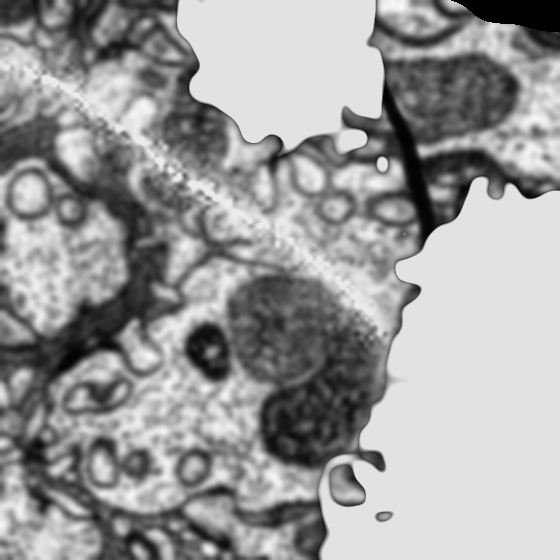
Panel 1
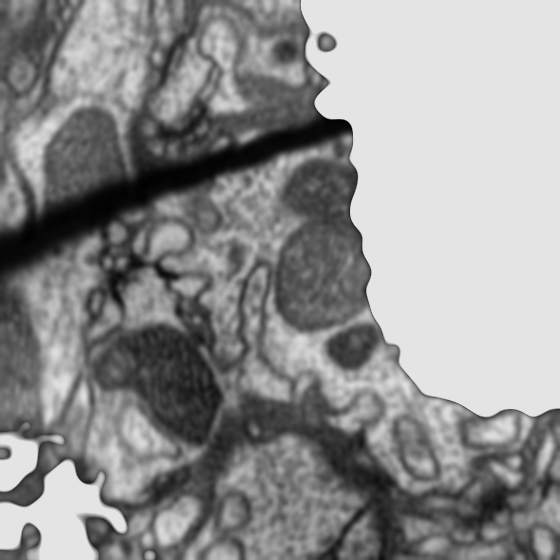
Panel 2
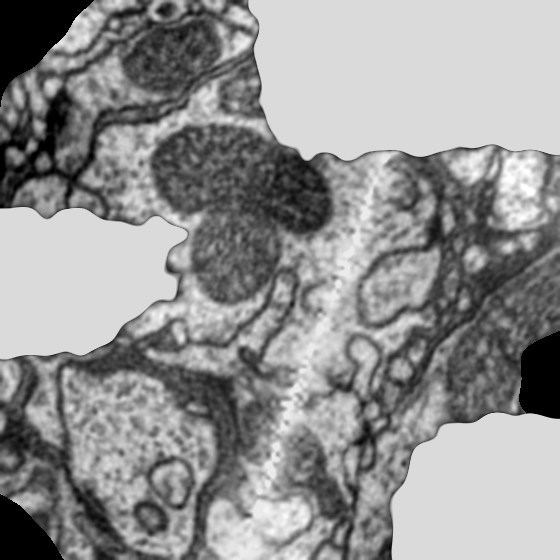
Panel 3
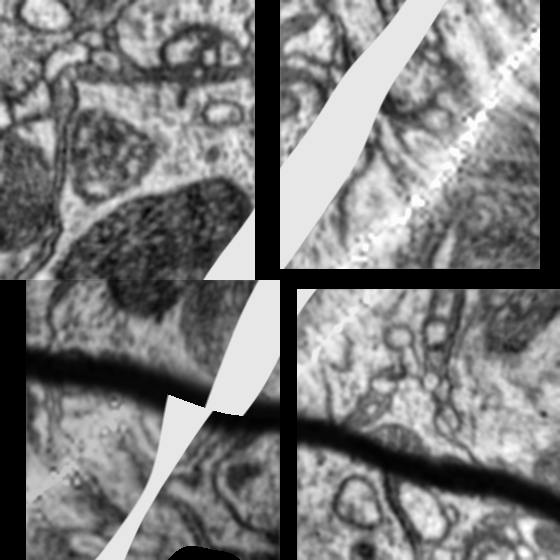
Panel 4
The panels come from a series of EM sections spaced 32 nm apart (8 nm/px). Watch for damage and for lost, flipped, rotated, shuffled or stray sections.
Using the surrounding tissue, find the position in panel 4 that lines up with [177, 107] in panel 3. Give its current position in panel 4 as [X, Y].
[55, 236]

